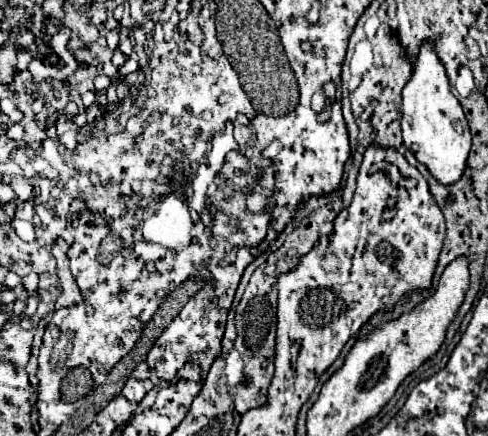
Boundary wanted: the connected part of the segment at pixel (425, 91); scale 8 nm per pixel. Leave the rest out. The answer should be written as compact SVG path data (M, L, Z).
M429 42L421 44L413 76L403 88L401 112L403 112L401 130L407 150L411 150L423 166L427 166L427 170L439 184L443 186L455 184L463 176L467 166L467 156L471 150L471 134L463 108L451 92L445 68Z

